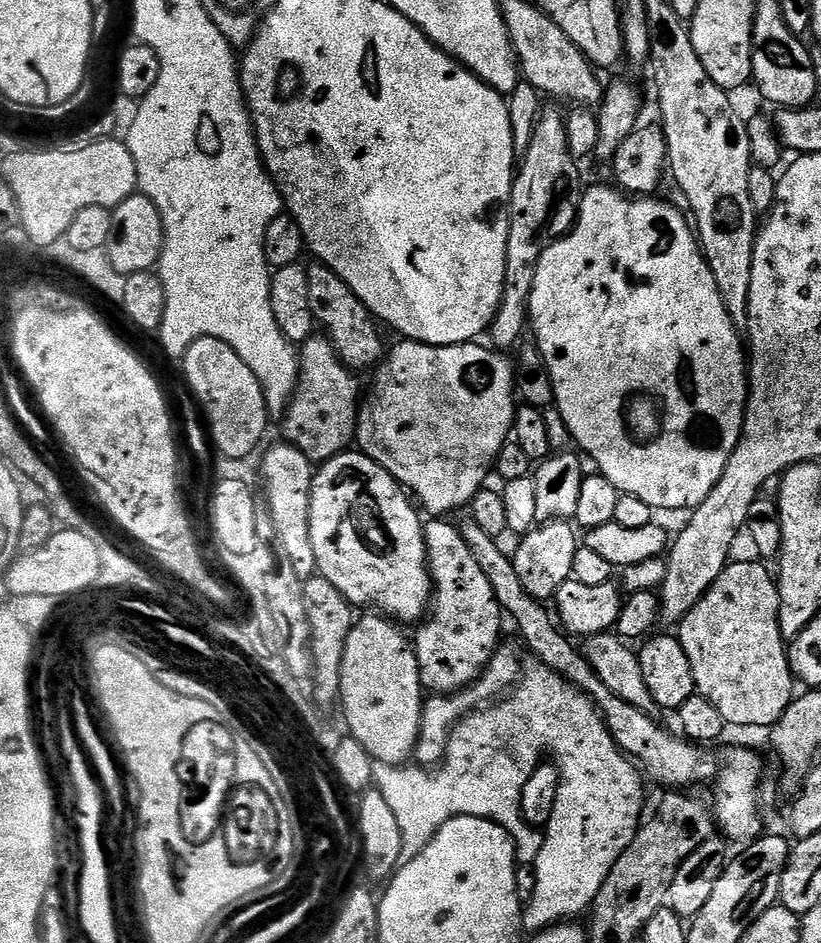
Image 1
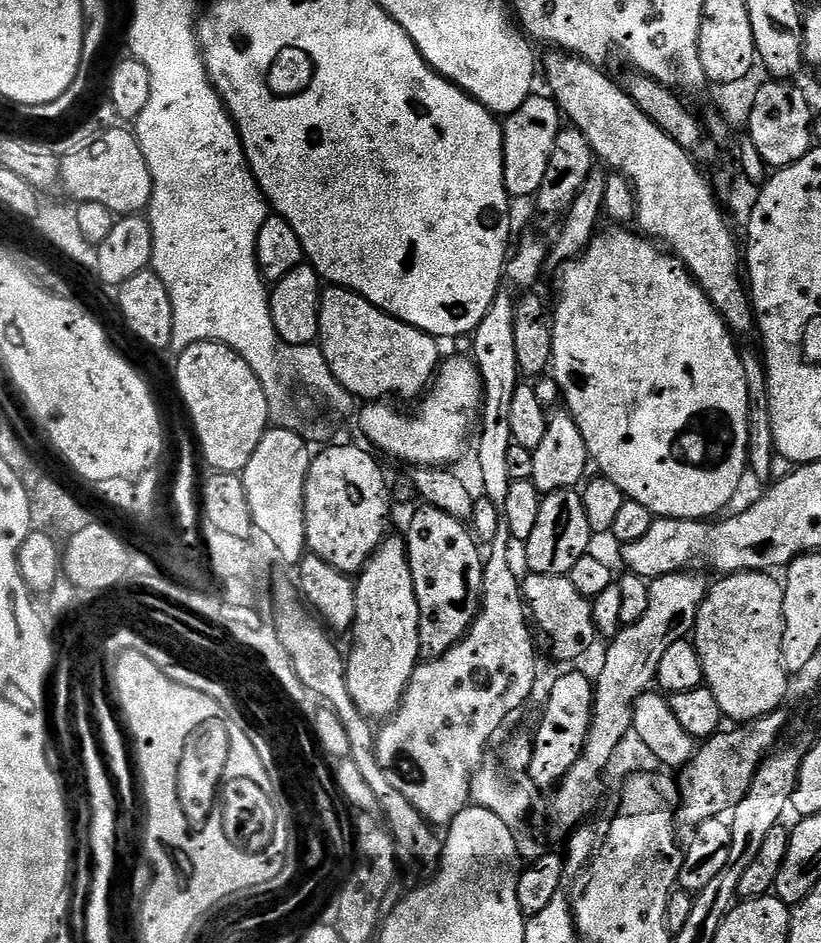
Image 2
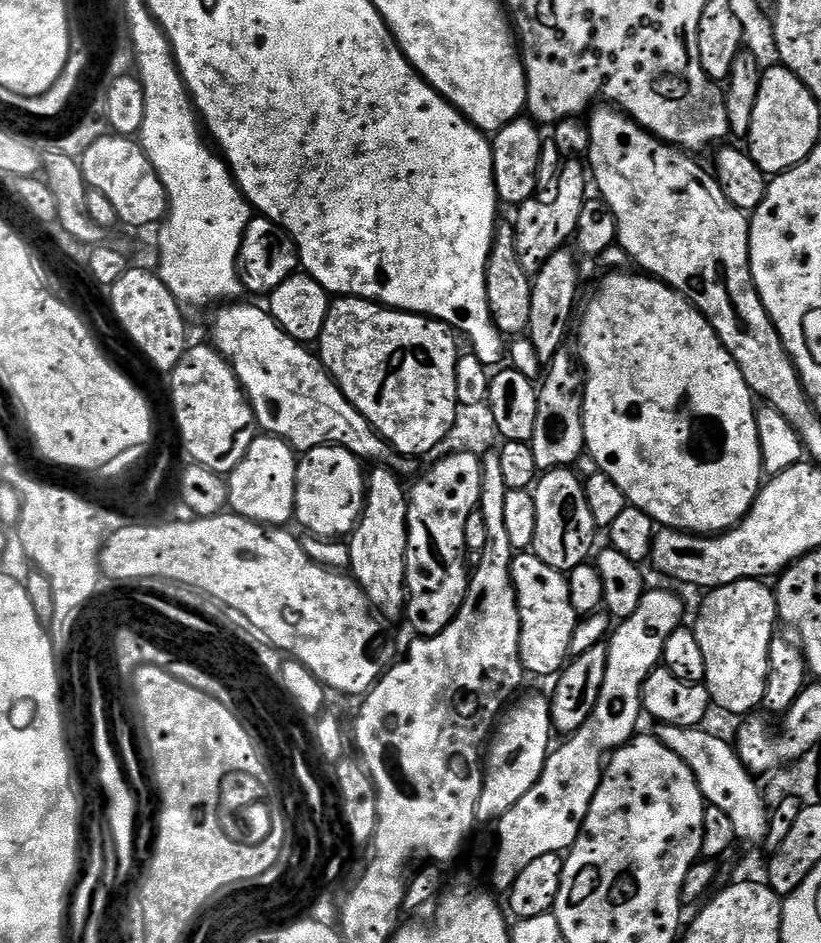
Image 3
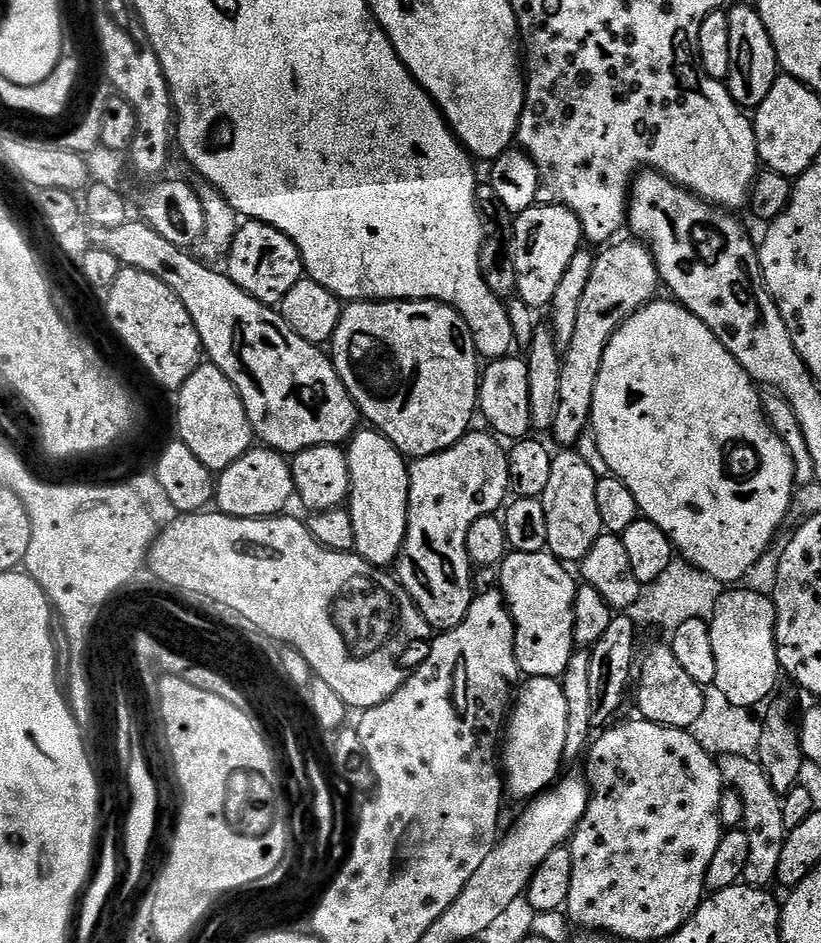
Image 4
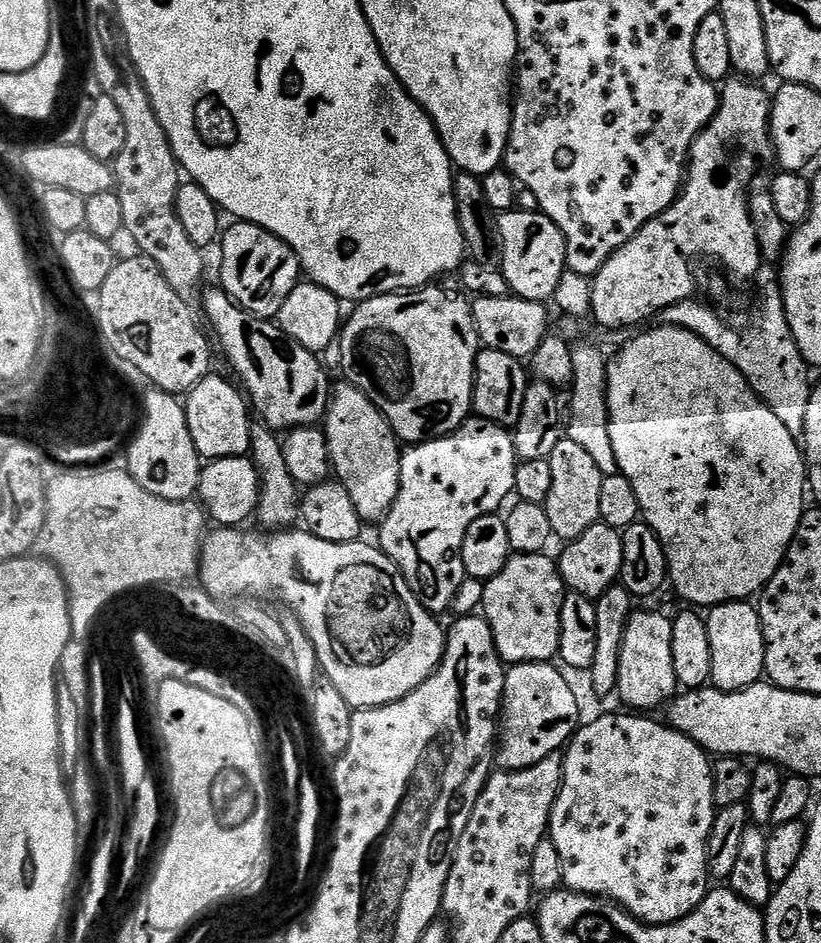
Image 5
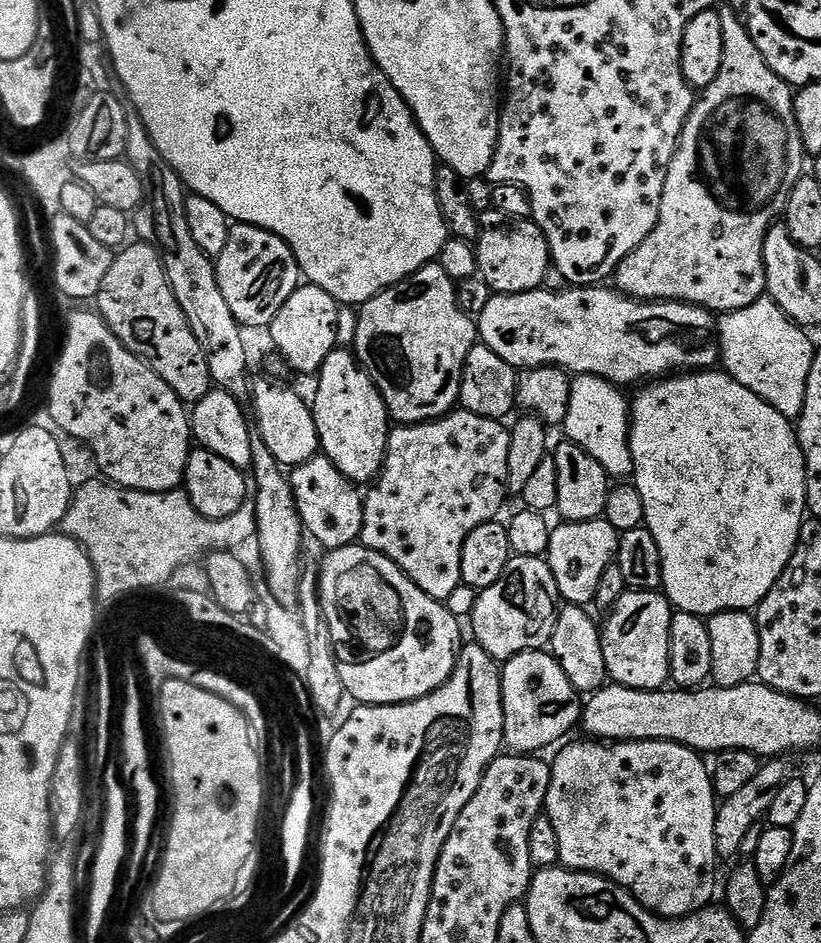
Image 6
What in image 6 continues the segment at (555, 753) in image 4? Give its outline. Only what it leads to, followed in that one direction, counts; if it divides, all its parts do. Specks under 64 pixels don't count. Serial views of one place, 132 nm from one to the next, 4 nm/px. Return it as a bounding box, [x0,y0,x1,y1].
[502,651,581,753]

